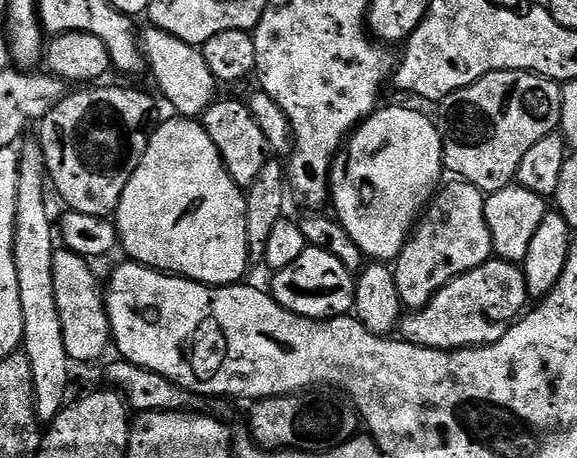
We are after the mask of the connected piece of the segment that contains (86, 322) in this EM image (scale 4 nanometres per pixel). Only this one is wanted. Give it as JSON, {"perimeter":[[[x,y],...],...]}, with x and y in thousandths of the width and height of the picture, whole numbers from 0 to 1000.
{"perimeter":[[[111,539],[101,541],[94,557],[94,648],[107,705],[114,771],[132,795],[175,782],[196,749],[184,651],[177,646],[179,618],[173,618],[156,579],[149,563]]]}

